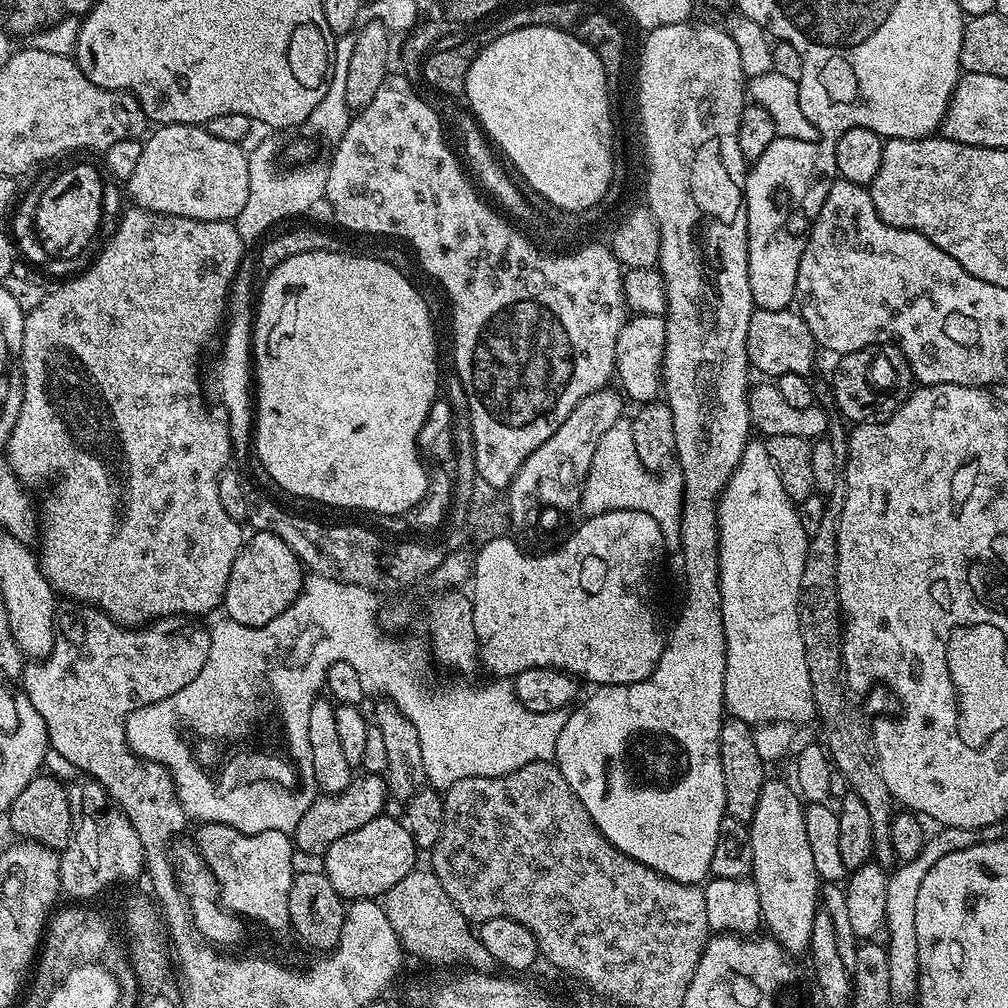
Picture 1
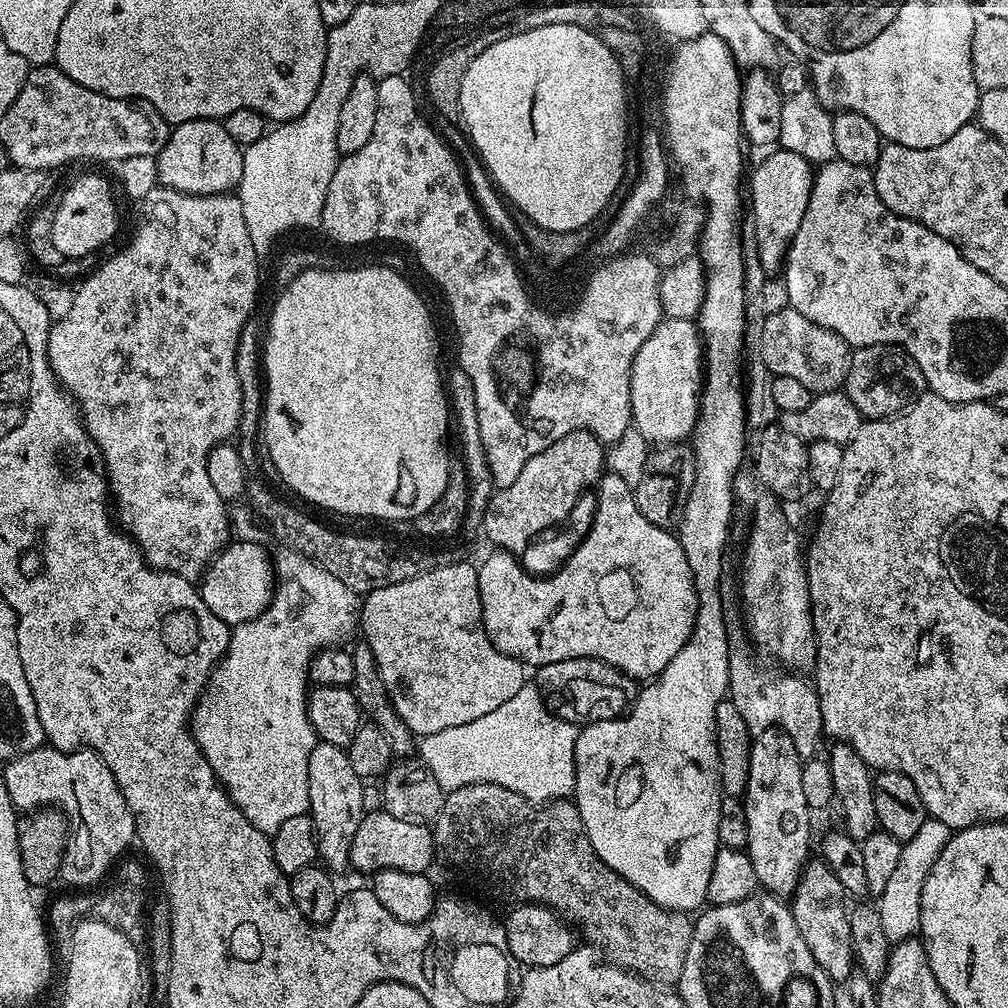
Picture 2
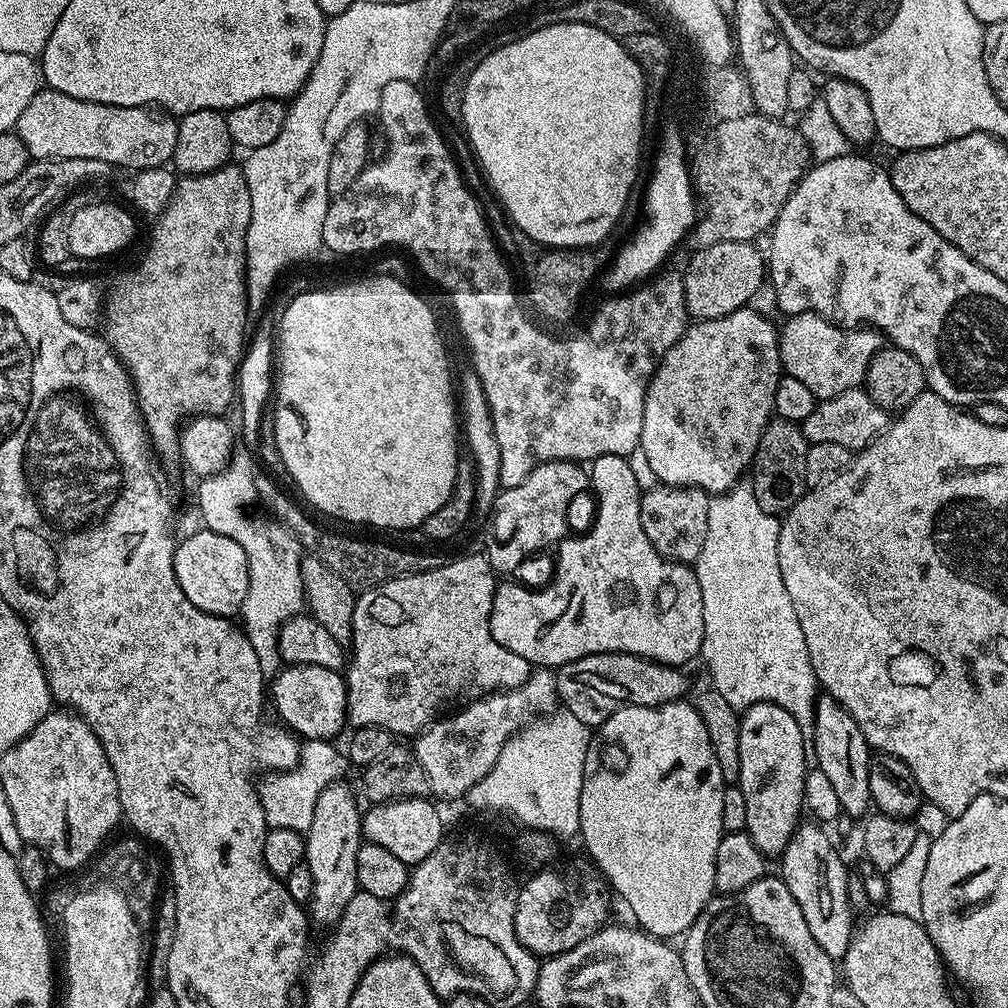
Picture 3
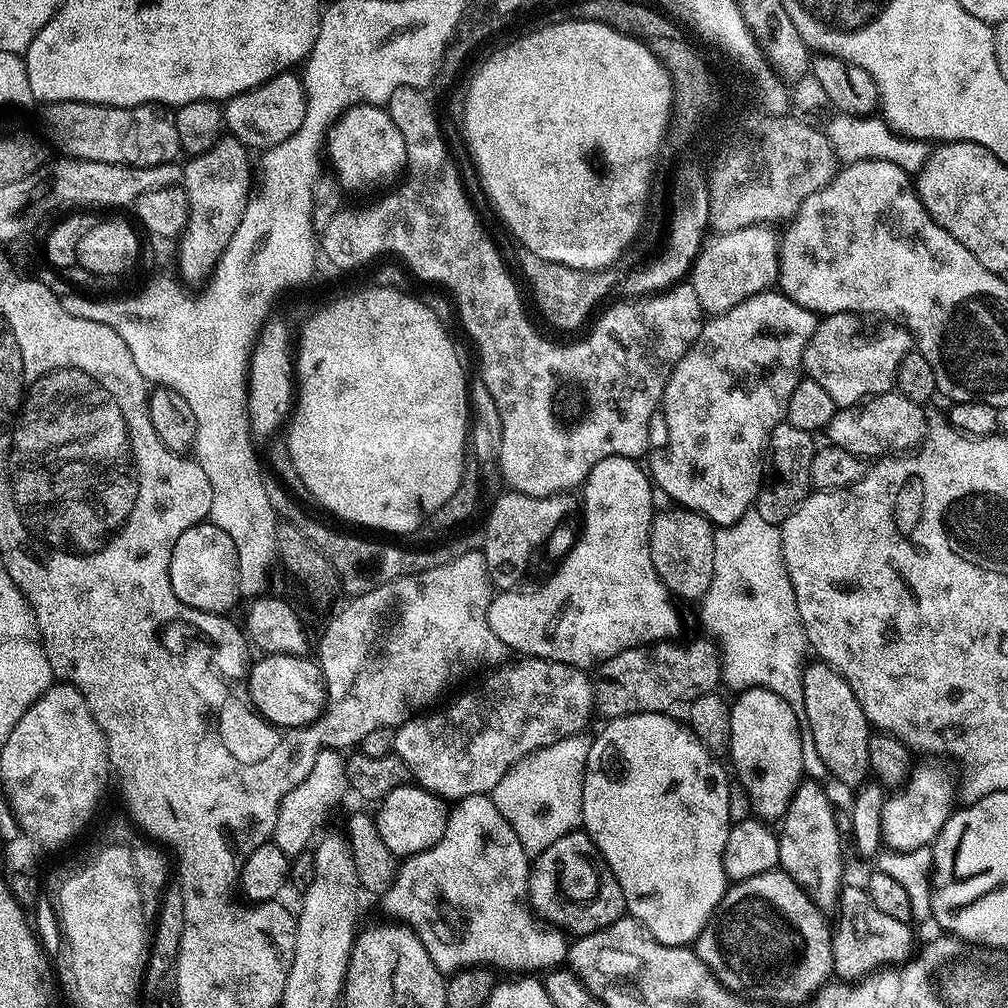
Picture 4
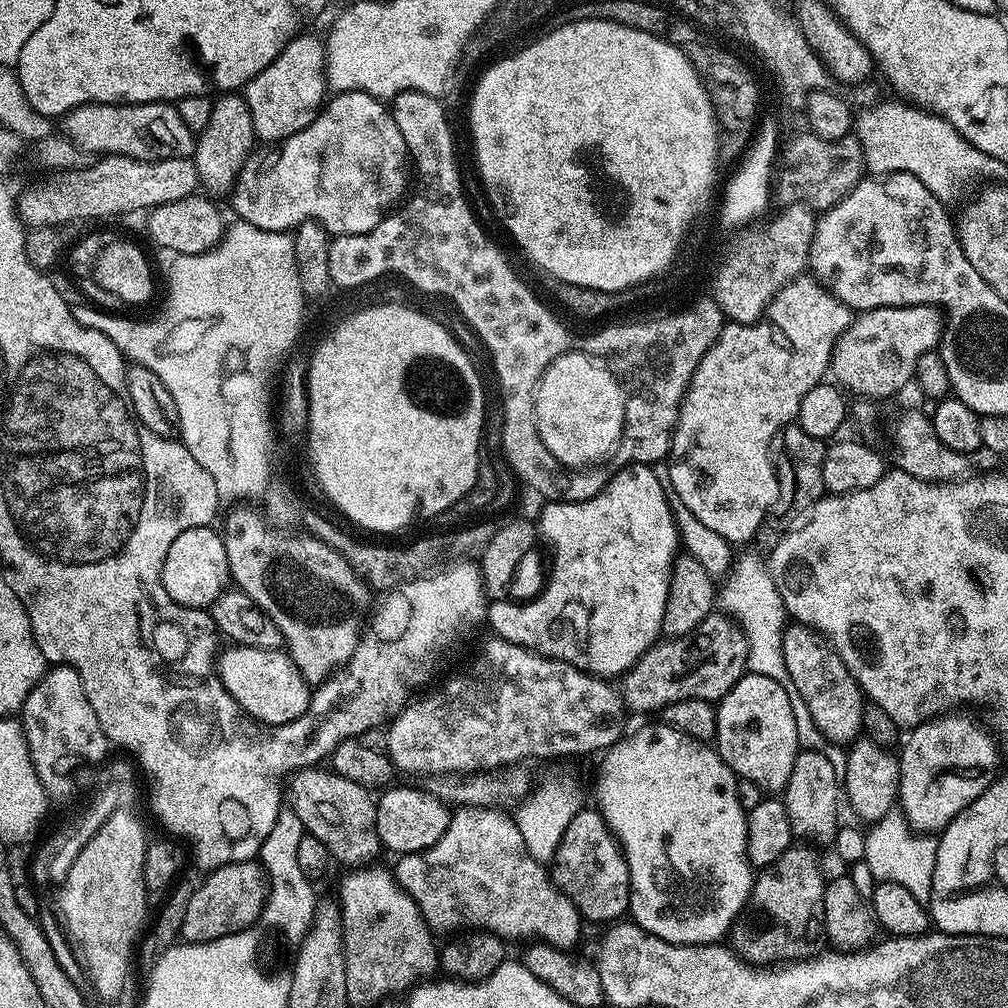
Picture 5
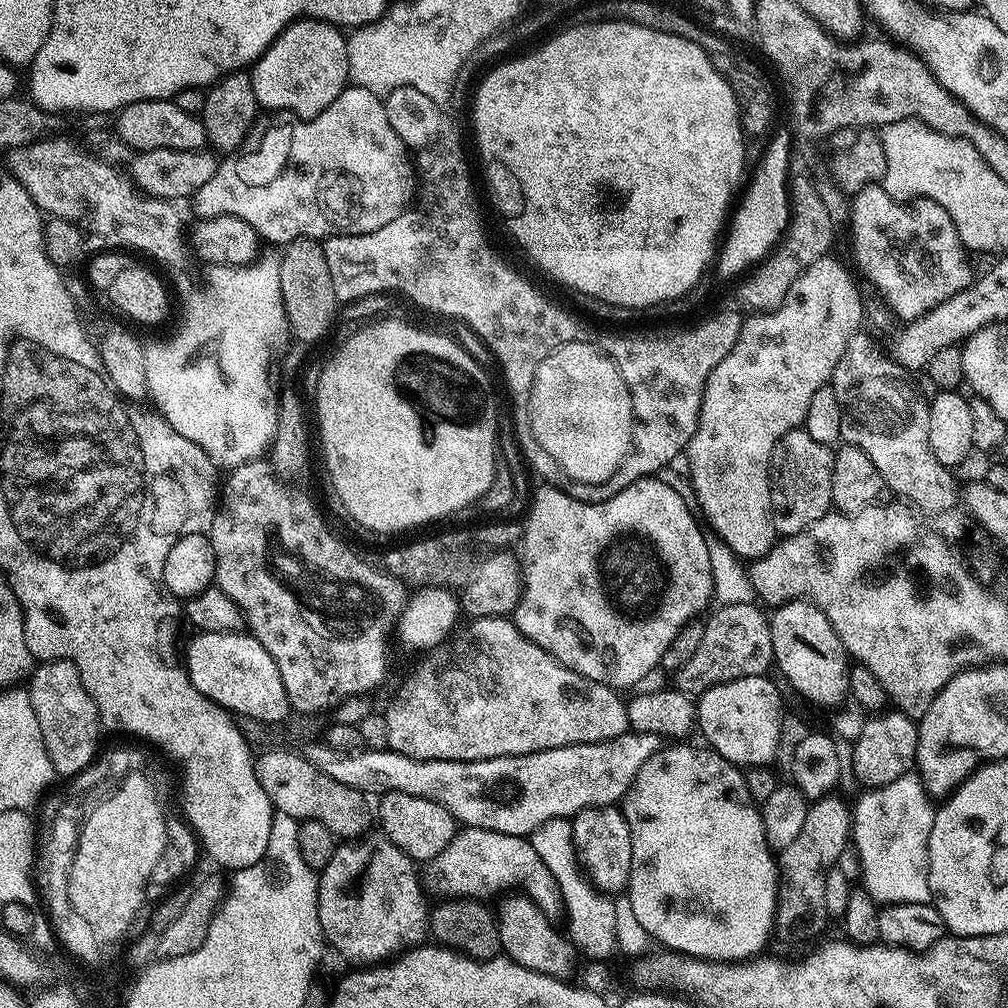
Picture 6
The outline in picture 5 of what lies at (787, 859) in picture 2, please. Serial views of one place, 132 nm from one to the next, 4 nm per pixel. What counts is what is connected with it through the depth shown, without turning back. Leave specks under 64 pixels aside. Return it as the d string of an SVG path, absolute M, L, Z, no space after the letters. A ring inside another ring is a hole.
M749 671L747 674L740 677L740 681L735 684L724 696L721 696L718 703L715 705L716 711L716 738L714 741L715 751L720 753L721 760L724 760L729 769L739 778L750 778L750 782L758 782L758 786L763 788L765 793L780 794L783 793L786 782L790 778L790 770L793 769L794 758L797 752L801 751L801 745L798 738L798 730L795 728L795 715L789 713L790 699L787 698L786 690L778 681L773 678L764 677L762 674Z

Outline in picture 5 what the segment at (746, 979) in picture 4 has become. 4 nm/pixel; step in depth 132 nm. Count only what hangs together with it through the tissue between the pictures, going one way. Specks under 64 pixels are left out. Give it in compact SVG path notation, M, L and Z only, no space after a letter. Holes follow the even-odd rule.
M804 842L797 843L785 850L782 858L755 873L752 892L746 898L746 907L730 933L731 947L743 960L757 966L806 960L816 955L821 947L826 875L820 869L820 860L815 850L807 846L812 847Z

